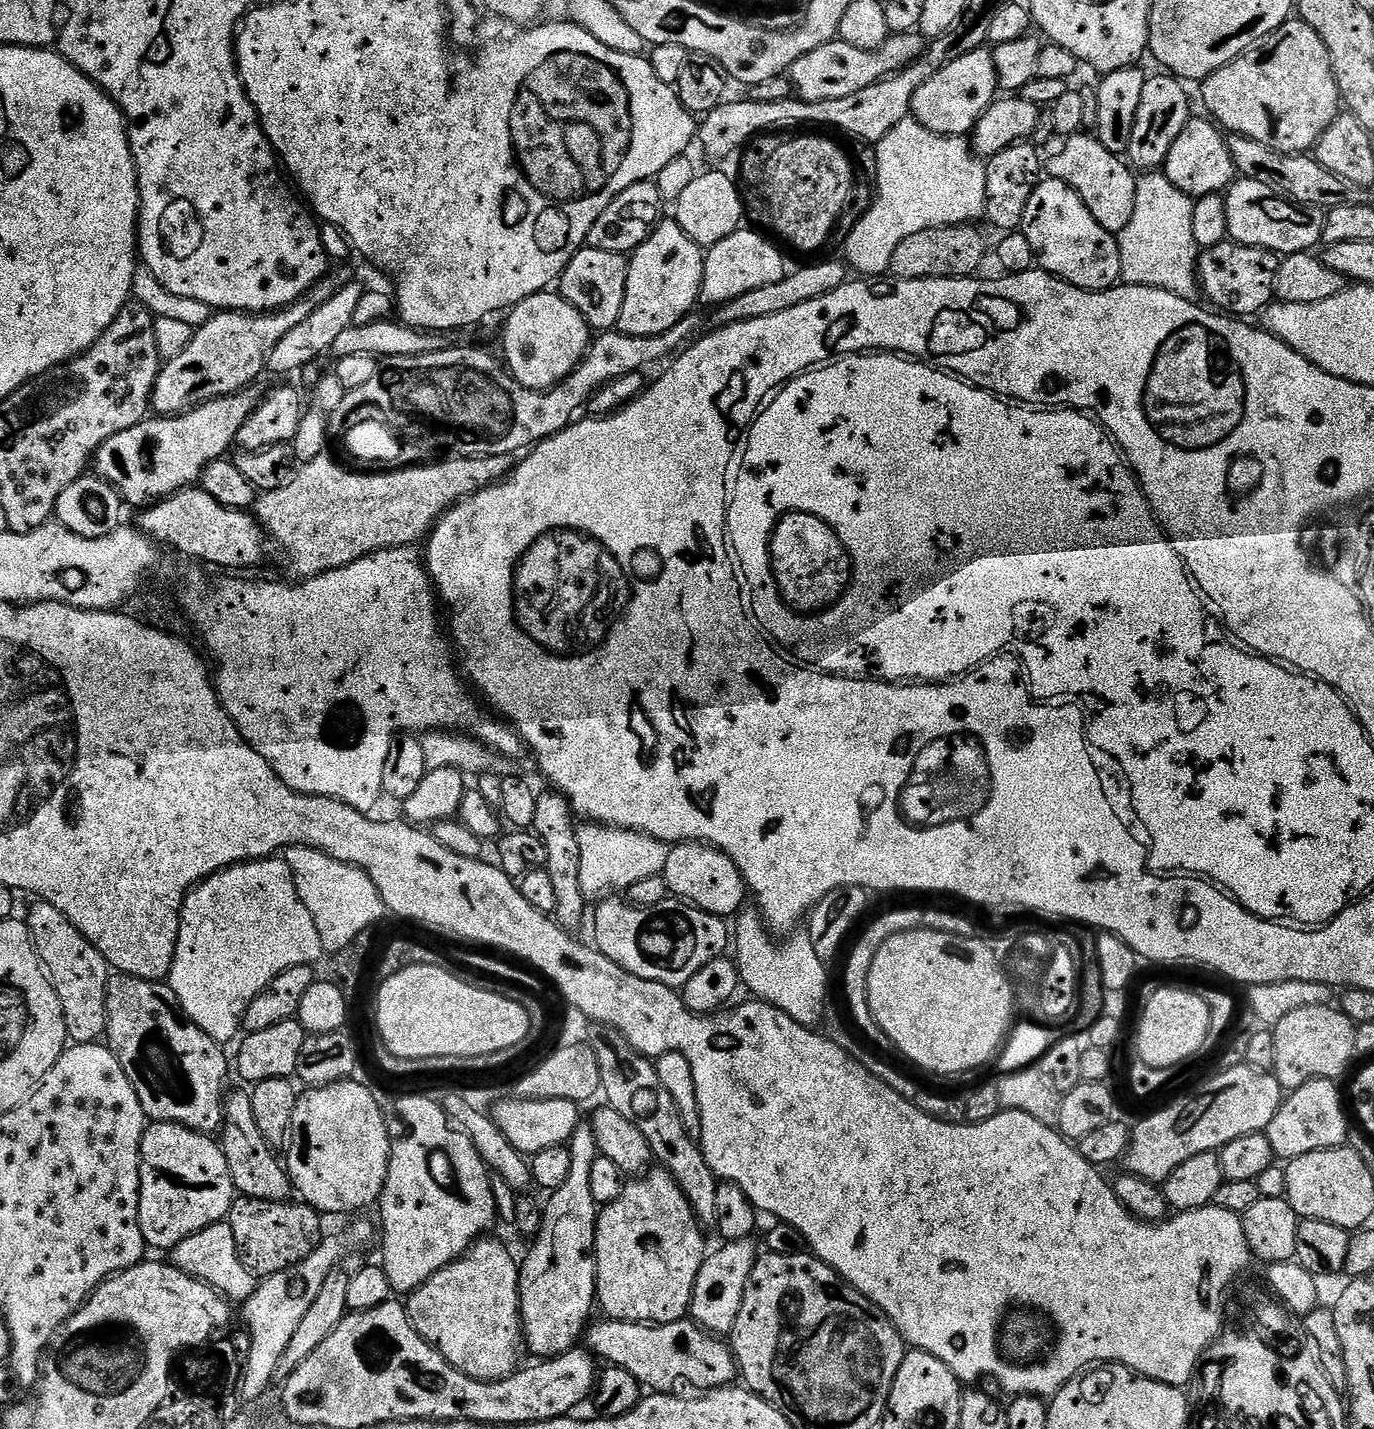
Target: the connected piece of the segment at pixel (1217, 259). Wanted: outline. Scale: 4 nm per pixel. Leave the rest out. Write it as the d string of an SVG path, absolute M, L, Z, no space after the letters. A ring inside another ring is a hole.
M1223 242L1199 253L1198 284L1203 295L1204 292L1208 295L1207 303L1221 313L1236 318L1252 318L1255 312L1256 315L1263 313L1273 303L1280 262L1281 257L1277 253L1265 248Z

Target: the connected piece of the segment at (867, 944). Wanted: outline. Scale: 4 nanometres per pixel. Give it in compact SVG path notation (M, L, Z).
M892 908L889 912L884 912L864 933L860 936L860 941L852 948L852 953L848 956L848 961L844 964L844 996L848 999L848 1008L852 1011L852 1020L860 1027L859 1035L863 1037L869 1045L877 1044L886 1050L892 1048L892 1040L881 1030L874 1014L868 1005L868 979L870 978L870 966L874 962L874 954L894 934L902 934L910 930L938 930L939 932L949 932L959 936L976 936L978 930L964 916L955 916L952 912L939 912L936 908Z

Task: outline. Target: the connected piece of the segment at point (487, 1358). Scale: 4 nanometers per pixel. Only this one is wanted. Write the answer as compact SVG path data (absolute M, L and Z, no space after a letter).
M481 1238L453 1264L407 1297L412 1325L462 1374L479 1380L501 1380L517 1371L522 1352L520 1264L500 1240Z

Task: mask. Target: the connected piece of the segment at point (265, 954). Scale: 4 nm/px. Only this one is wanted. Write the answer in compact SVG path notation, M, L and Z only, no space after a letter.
M282 858L248 860L245 864L216 872L188 893L180 911L178 946L166 983L174 990L185 1017L224 1046L227 1040L235 1041L241 1035L242 1021L250 1002L254 1002L278 974L290 970L290 966L315 965L316 959L324 955L318 926L314 926L310 910L306 910L298 898L288 863Z

